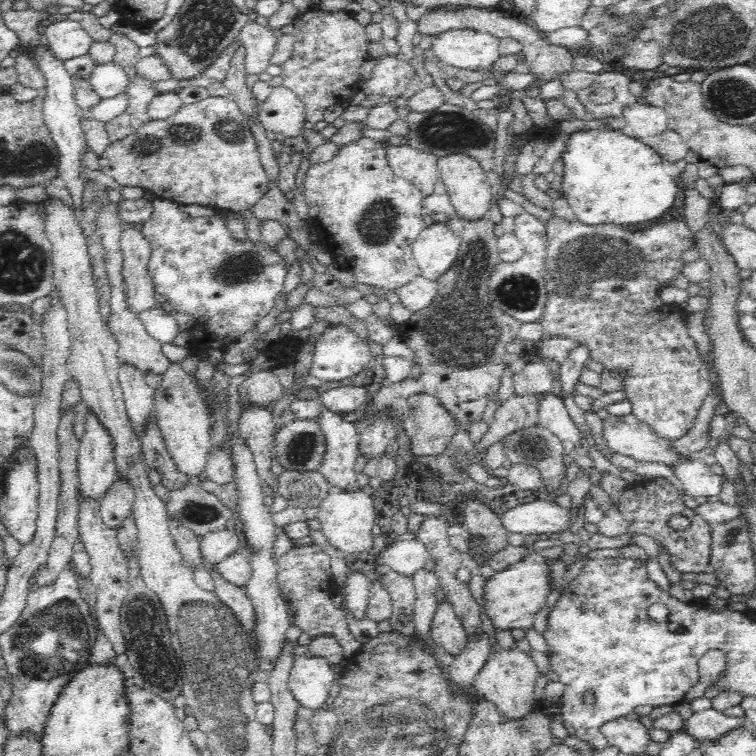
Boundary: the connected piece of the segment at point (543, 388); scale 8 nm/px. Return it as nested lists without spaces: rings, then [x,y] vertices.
[[[546,360],[528,362],[526,367],[514,374],[514,393],[516,395],[546,395],[556,386],[559,373],[546,365]]]

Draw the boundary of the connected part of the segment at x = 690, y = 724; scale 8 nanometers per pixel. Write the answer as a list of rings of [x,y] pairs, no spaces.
[[[711,707],[695,712],[684,720],[683,730],[698,743],[704,742],[704,740],[718,740],[728,732],[748,725],[749,723],[745,716],[728,716]]]

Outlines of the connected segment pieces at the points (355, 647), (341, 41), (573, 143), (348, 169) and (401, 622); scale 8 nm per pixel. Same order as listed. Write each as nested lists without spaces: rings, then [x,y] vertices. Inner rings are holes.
[[[316,544],[310,546],[294,545],[277,560],[279,569],[279,587],[288,608],[296,612],[294,626],[310,636],[310,640],[324,635],[334,637],[343,648],[343,656],[349,659],[361,648],[361,645],[348,629],[347,612],[333,603],[336,592],[332,577],[331,557]]]
[[[313,7],[295,18],[293,24],[293,51],[288,60],[280,65],[280,75],[283,85],[304,101],[306,121],[315,124],[323,120],[326,109],[349,101],[349,97],[359,90],[358,69],[371,58],[369,40],[365,26],[346,10],[326,12]]]
[[[606,128],[572,133],[561,158],[564,170],[560,179],[562,196],[569,202],[577,220],[589,227],[612,225],[632,228],[634,224],[654,222],[670,211],[668,208],[674,204],[676,194],[681,188],[679,181],[664,170],[662,157],[643,140],[626,135],[623,130]]]
[[[362,137],[344,145],[329,161],[311,163],[304,178],[304,198],[309,222],[317,229],[320,241],[344,269],[351,270],[356,283],[388,291],[402,288],[421,274],[413,257],[412,243],[424,230],[423,192],[411,181],[397,177],[385,158],[384,142]]]
[[[390,571],[379,574],[376,582],[388,591],[391,597],[393,614],[390,622],[392,630],[406,636],[414,635],[414,612],[417,600],[413,578]]]

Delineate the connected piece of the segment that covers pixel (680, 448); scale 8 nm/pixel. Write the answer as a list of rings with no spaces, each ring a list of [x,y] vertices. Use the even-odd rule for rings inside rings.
[[[711,380],[711,390],[703,406],[698,410],[696,420],[690,432],[681,436],[678,440],[672,441],[672,446],[676,449],[676,453],[684,453],[684,455],[692,455],[700,452],[708,447],[710,440],[710,420],[714,418],[716,409],[724,402],[724,396],[719,381]]]

